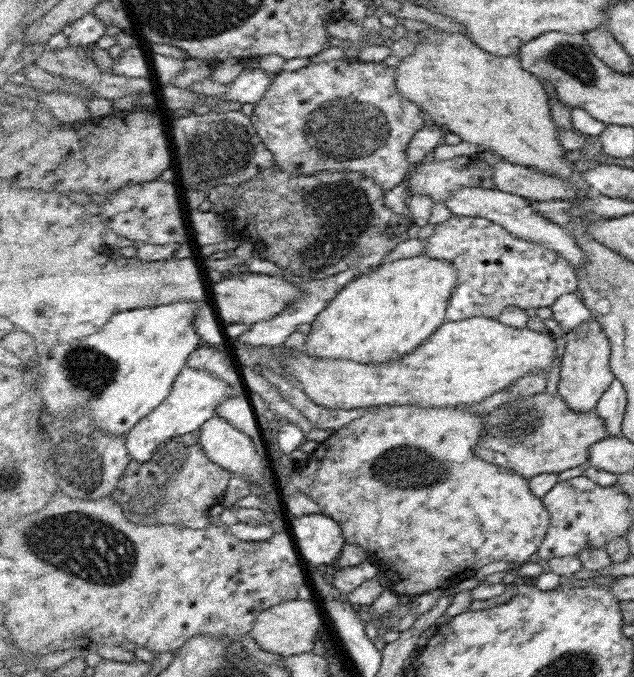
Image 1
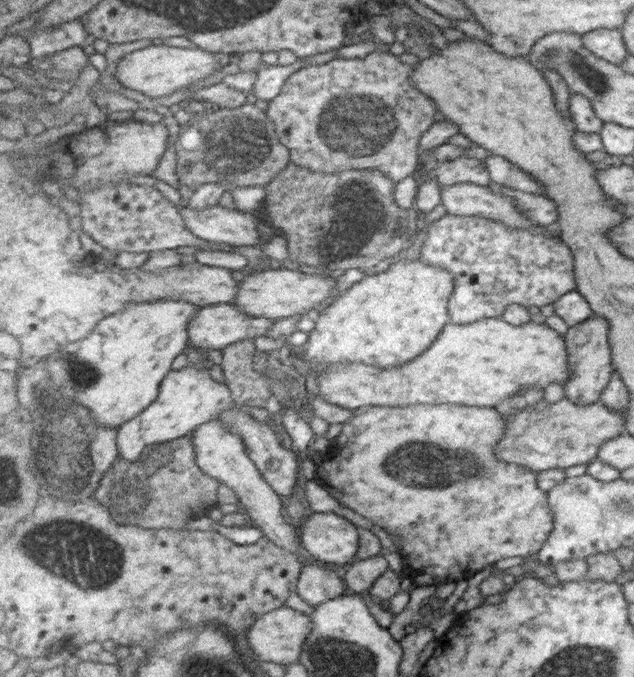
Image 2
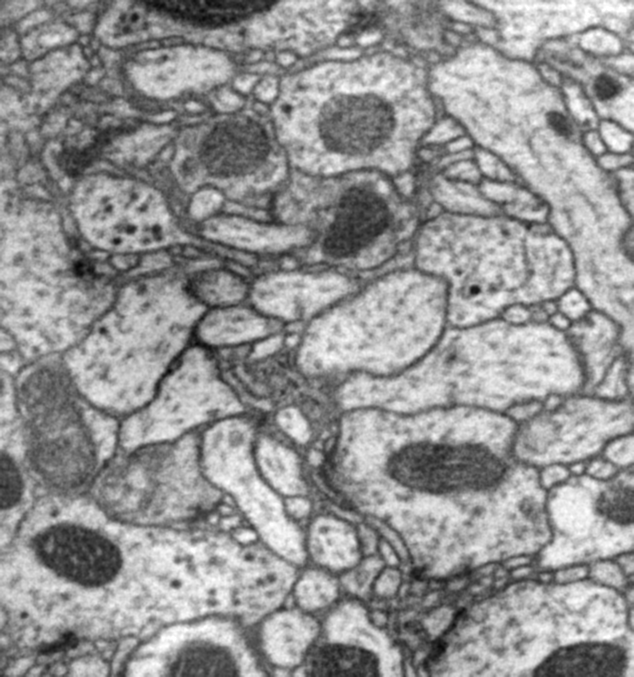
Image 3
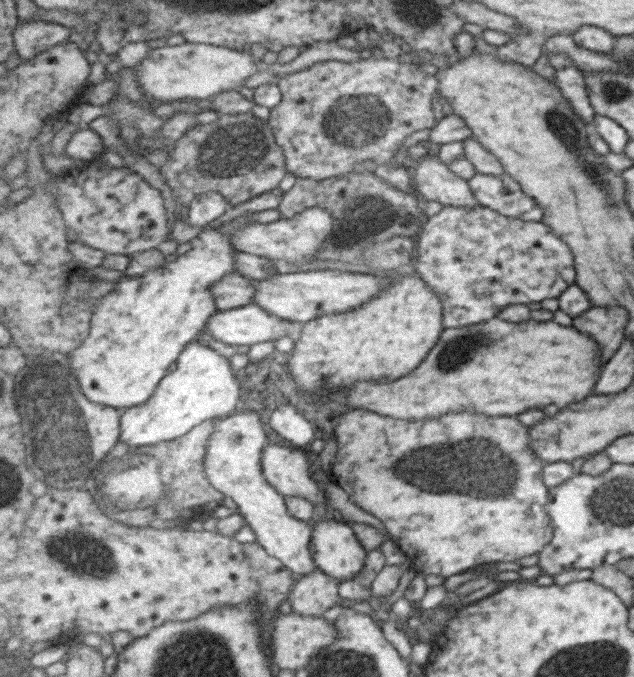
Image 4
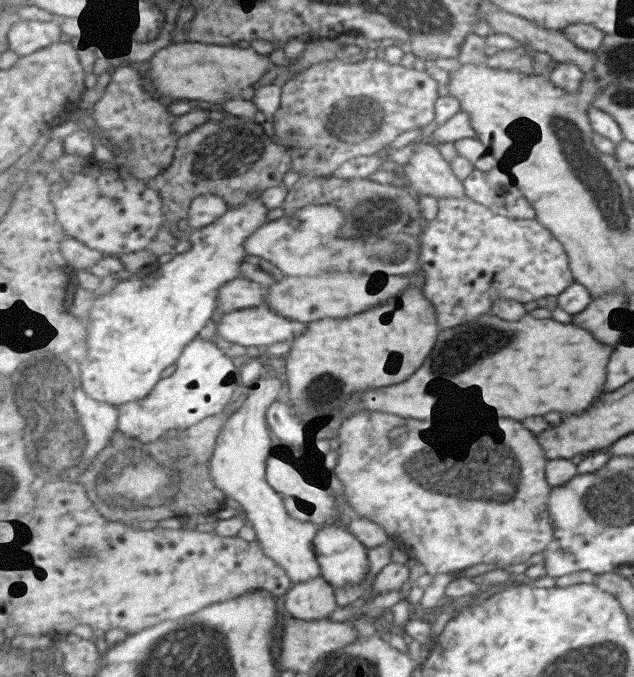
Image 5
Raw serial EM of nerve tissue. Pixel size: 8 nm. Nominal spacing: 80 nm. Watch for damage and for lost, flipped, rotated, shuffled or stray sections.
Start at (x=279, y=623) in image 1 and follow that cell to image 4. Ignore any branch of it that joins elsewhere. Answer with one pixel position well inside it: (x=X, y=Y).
(x=296, y=640)

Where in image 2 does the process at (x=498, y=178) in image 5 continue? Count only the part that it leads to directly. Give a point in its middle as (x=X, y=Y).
(x=542, y=210)

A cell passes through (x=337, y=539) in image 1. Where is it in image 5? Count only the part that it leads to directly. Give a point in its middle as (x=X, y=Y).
(x=345, y=561)

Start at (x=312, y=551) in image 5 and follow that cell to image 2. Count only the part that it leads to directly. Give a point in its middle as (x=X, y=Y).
(x=221, y=453)

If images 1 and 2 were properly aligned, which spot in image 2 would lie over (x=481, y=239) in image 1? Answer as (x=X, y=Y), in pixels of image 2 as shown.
(x=484, y=238)

